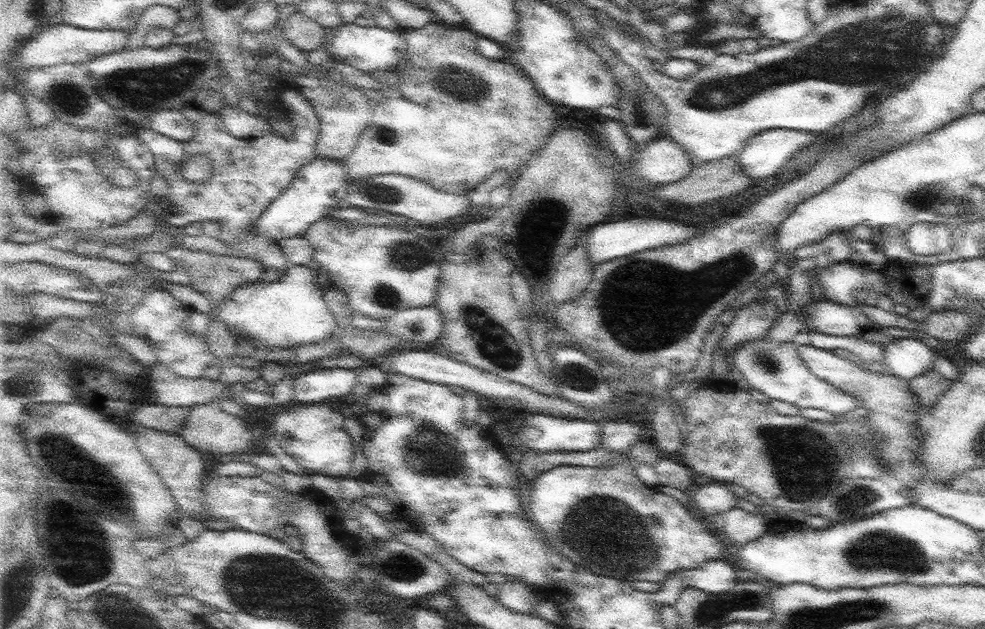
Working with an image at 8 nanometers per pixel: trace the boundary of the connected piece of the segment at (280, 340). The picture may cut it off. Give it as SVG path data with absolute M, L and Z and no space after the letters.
M309 265L290 266L286 274L276 282L255 286L244 284L231 292L219 307L219 316L228 325L235 325L250 335L252 340L258 340L270 348L292 348L299 344L318 344L330 338L339 331L332 307L327 304L322 288L316 285L318 269Z

